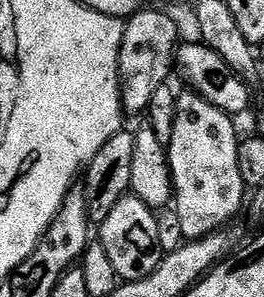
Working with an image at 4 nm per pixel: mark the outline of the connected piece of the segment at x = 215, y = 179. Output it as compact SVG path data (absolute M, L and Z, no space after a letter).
M192 92L177 94L177 107L175 108L175 132L171 132L168 144L169 171L173 177L172 205L177 205L177 226L181 229L182 239L192 240L203 234L212 234L214 230L224 227L225 221L232 214L241 210L241 205L246 205L247 187L243 176L239 176L239 152L237 144L239 133L237 126L230 115L225 114L215 104L211 104L203 96Z

